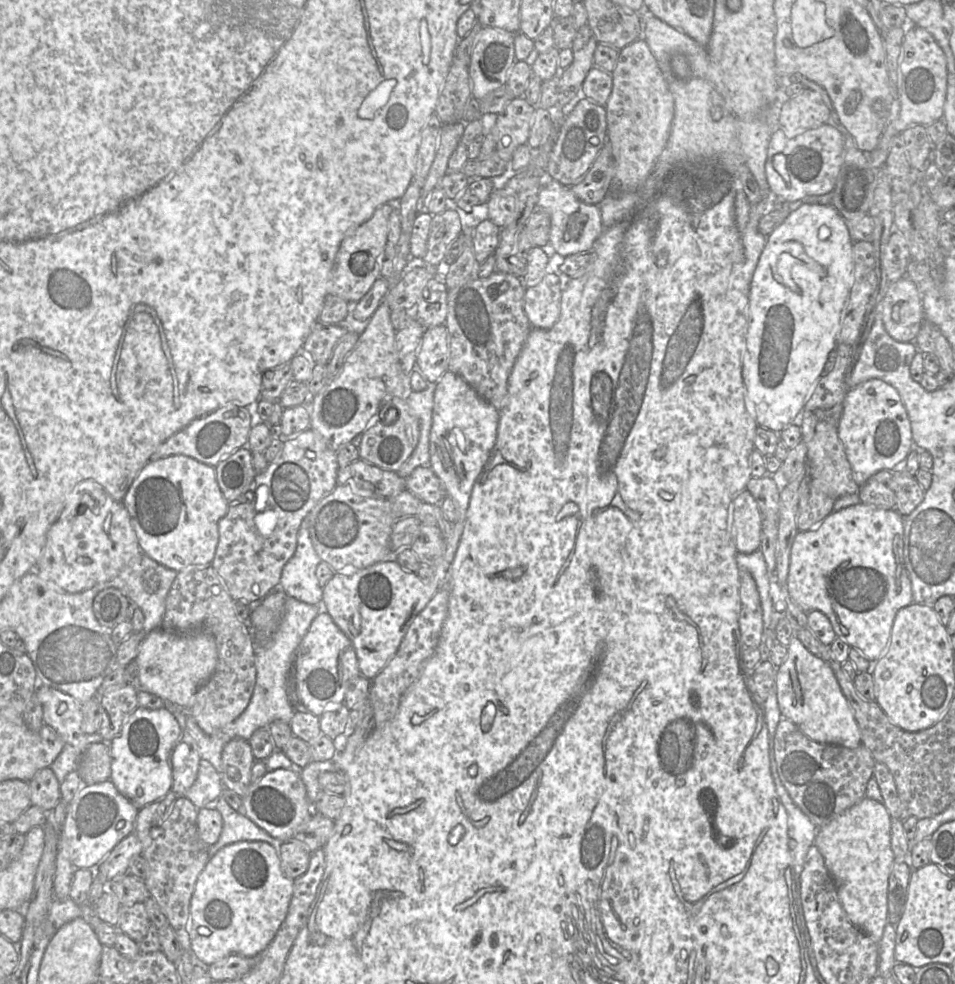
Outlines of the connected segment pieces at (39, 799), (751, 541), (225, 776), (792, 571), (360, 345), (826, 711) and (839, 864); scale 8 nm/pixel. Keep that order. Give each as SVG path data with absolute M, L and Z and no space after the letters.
M49 767L38 771L28 784L31 805L50 811L61 800L60 782Z
M748 490L741 491L733 501L732 536L737 552L753 553L760 548L762 514Z
M234 738L226 743L218 772L224 788L243 797L251 783L251 767L255 760L248 741Z
M858 503L837 512L830 513L817 526L808 531L799 531L795 537L790 554L790 565L784 592L805 612L818 610L827 616L838 638L851 648L857 649L868 661L877 661L888 647L892 625L897 612L911 603L912 588L904 562L904 524L903 516L895 509L881 509L875 506Z
M385 297L359 334L339 374L308 403L302 404L309 408L310 429L317 432L335 452L366 430L386 397L405 399L410 391L409 375L401 370L398 362L396 331L390 320L390 312Z
M793 636L786 660L777 667L776 692L782 718L795 723L809 738L827 744L855 749L862 745L853 711L829 663L809 652Z
M862 798L830 823L818 828L815 844L825 859L848 919L879 944L888 922L888 880L895 862L891 849L891 816L883 802Z

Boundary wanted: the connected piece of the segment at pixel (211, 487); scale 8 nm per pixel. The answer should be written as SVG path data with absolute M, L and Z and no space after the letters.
M182 454L149 460L132 482L122 502L142 552L154 561L176 572L211 565L219 542L219 521L230 505L218 485L213 466Z

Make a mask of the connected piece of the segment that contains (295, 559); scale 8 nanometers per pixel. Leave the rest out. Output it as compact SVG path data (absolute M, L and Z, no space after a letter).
M308 516L299 528L296 550L282 569L279 587L301 602L322 606L323 587L316 577L320 562L310 539Z

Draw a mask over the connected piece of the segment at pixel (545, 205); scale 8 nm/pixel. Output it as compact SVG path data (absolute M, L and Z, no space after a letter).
M555 180L546 182L540 188L537 207L550 216L549 243L556 253L563 257L592 251L604 230L599 206L582 202L573 194L570 187Z

